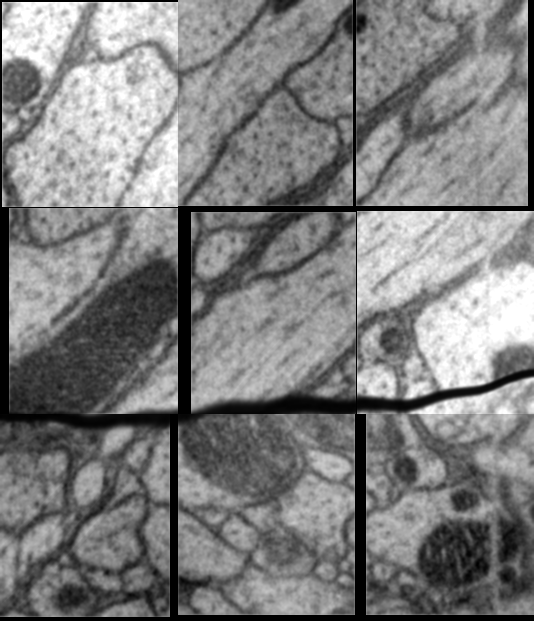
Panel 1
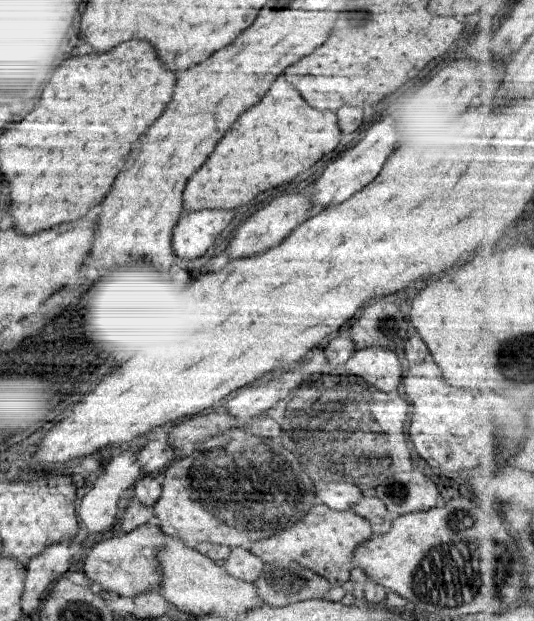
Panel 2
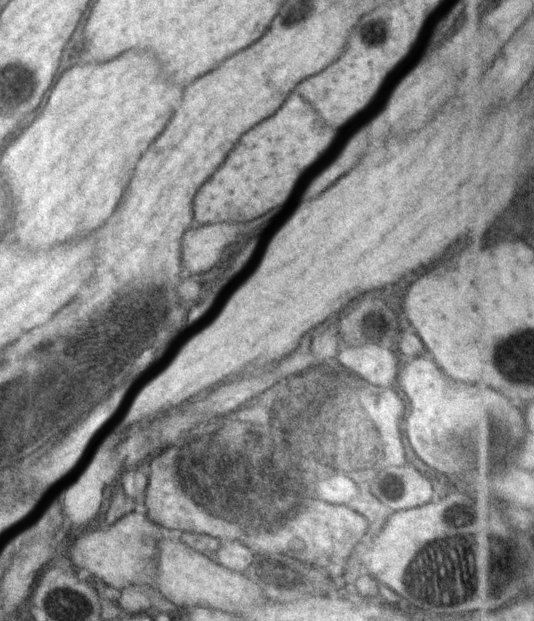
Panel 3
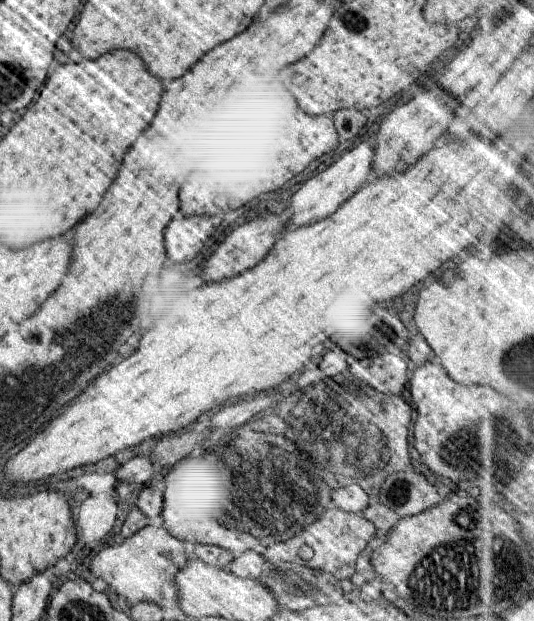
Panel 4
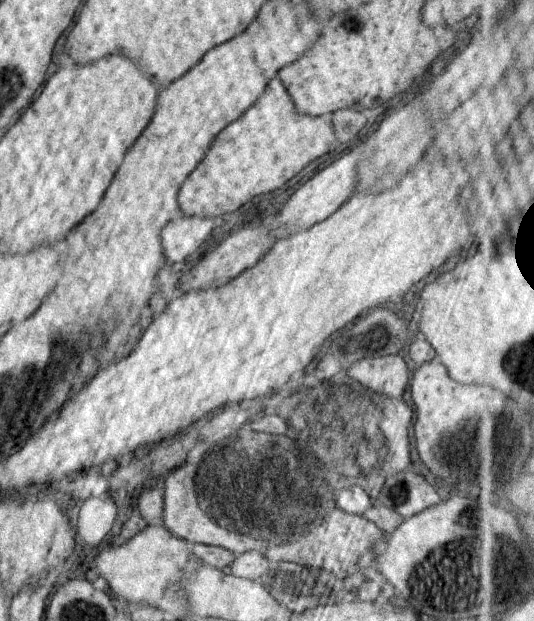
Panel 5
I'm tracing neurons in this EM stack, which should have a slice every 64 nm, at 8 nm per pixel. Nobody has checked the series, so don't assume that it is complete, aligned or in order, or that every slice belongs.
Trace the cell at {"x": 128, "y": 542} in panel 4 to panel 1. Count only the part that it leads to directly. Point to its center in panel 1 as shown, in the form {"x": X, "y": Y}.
{"x": 110, "y": 540}

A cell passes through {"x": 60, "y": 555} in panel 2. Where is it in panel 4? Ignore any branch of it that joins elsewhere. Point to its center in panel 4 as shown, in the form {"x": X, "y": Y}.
{"x": 30, "y": 600}

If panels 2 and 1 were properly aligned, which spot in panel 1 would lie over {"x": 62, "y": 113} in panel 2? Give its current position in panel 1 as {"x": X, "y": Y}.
{"x": 65, "y": 126}

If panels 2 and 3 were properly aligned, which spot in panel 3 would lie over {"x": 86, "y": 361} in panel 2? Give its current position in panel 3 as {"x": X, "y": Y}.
{"x": 99, "y": 372}

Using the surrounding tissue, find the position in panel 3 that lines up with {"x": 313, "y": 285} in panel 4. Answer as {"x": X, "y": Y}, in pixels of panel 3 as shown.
{"x": 299, "y": 273}

